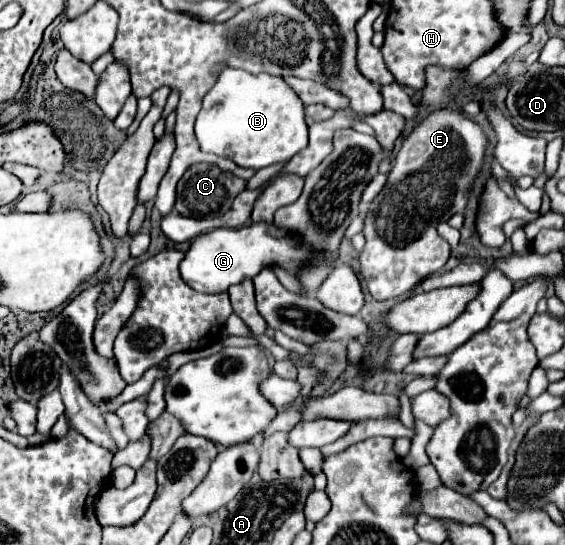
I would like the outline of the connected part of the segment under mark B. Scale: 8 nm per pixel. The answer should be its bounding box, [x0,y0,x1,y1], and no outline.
[196,69,308,169]

